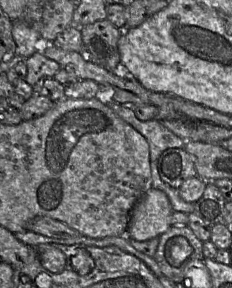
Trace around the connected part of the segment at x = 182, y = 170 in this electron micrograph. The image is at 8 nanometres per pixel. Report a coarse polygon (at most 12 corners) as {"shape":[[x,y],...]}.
{"shape":[[183,148],[166,149],[157,160],[161,180],[177,189],[197,176]]}

